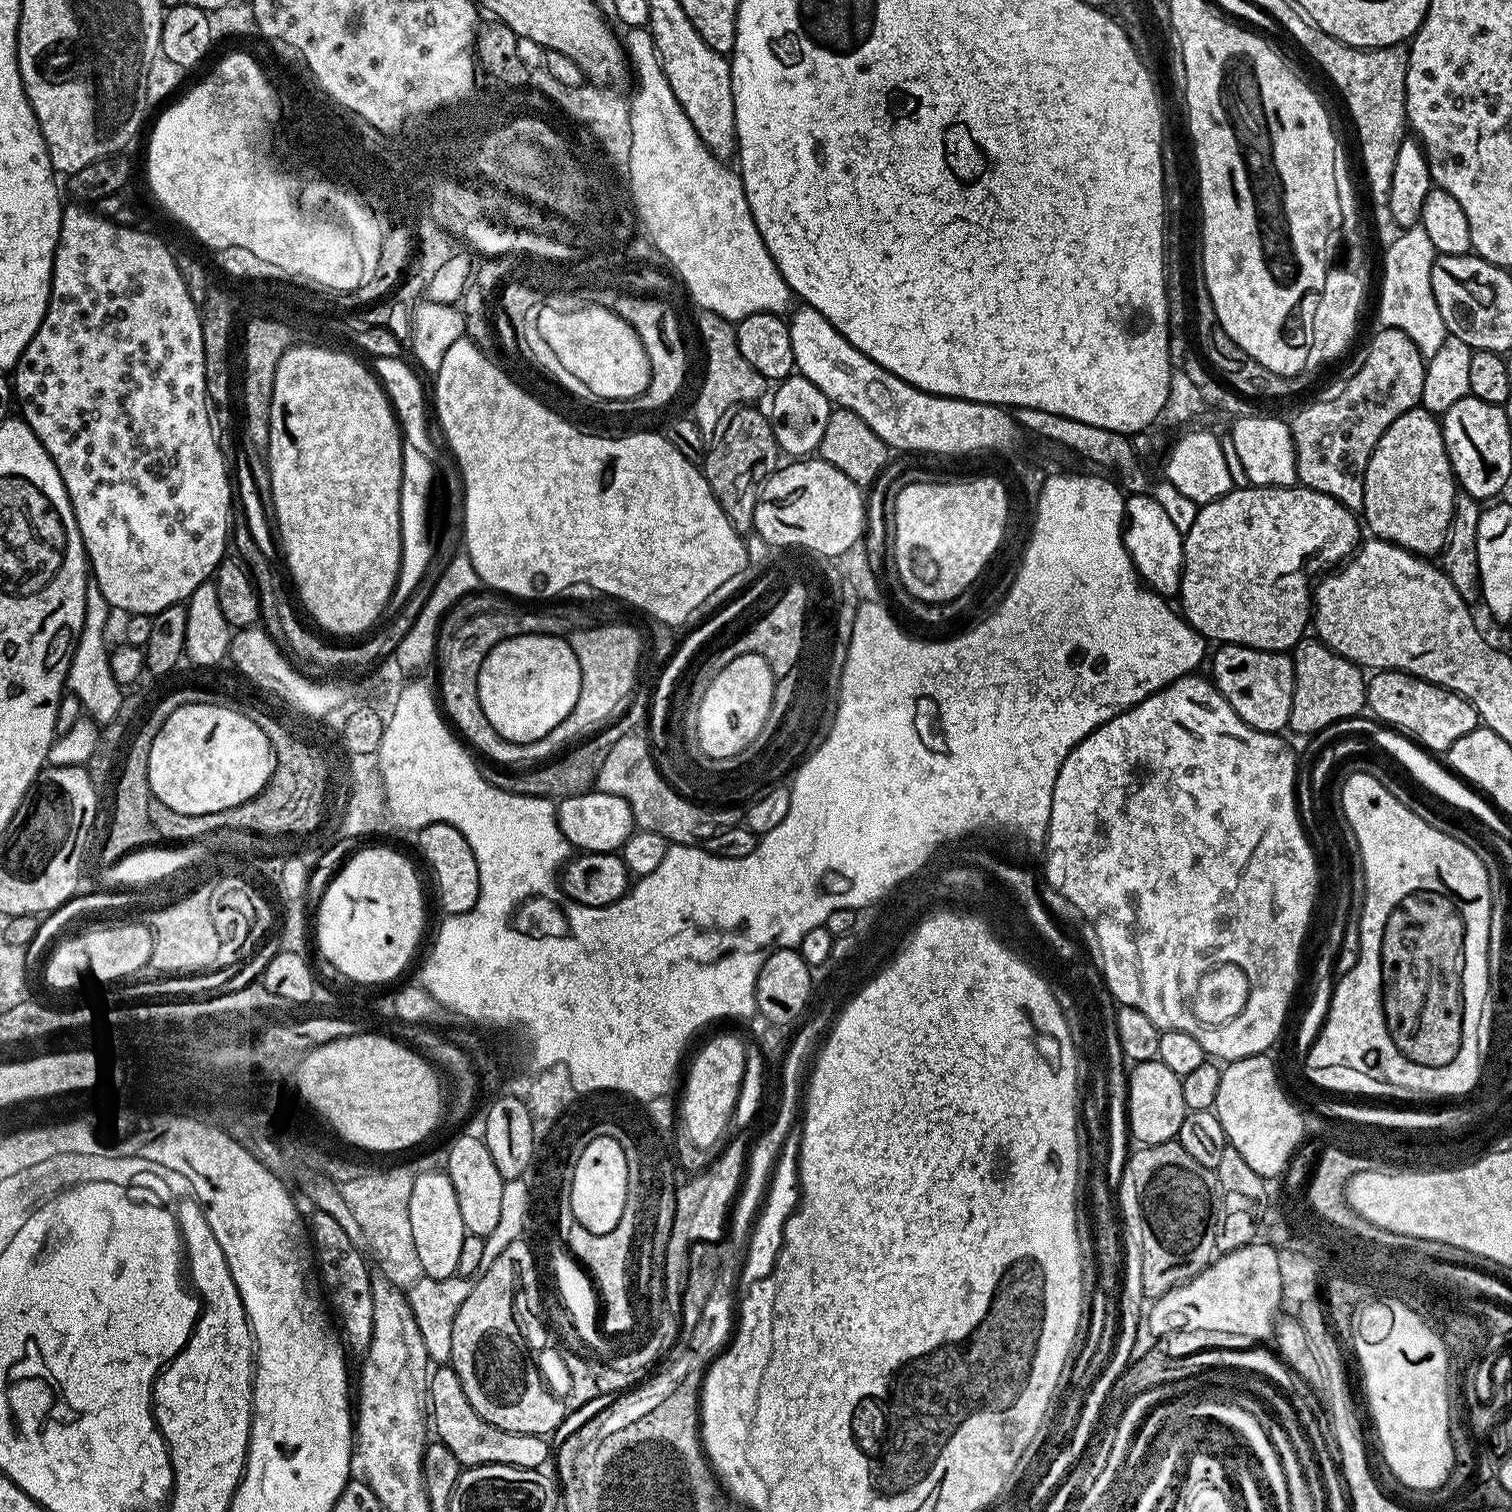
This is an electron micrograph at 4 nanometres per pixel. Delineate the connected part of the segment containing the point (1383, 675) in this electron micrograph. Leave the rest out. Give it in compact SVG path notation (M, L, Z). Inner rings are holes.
M1376 670L1366 680L1366 708L1377 716L1377 721L1391 726L1395 731L1413 739L1433 754L1444 754L1458 738L1470 734L1481 723L1480 716L1476 713L1476 707L1464 696L1443 688L1437 684L1431 684L1429 680L1417 680L1409 672L1394 672L1391 670Z

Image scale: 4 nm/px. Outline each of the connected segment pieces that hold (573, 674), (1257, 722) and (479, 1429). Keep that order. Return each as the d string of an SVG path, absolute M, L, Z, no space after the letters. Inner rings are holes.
M513 636L511 640L504 640L504 648L494 646L482 661L477 688L481 710L490 726L502 739L514 744L532 743L550 733L582 699L578 658L564 638L557 644L544 644L544 636Z
M1220 644L1217 649L1217 652L1213 656L1211 653L1210 656L1210 664L1212 660L1212 673L1210 673L1210 676L1216 687L1220 689L1222 695L1228 699L1230 706L1254 730L1258 730L1259 732L1274 732L1277 734L1283 733L1288 728L1288 719L1290 718L1290 710L1292 709L1292 695L1294 694L1294 686L1296 685L1296 669L1294 667L1293 657L1283 652L1263 652L1261 648L1247 648L1241 644Z
M436 1366L431 1369L428 1377L428 1403L435 1439L445 1444L464 1468L505 1464L515 1468L543 1469L547 1460L549 1463L549 1441L545 1437L507 1432L478 1415L474 1406L470 1406L470 1398L466 1398L466 1390L462 1390L462 1382L451 1366Z

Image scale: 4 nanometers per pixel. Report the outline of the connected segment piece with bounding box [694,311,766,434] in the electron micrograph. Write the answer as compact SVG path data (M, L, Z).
M701 311L696 320L700 331L700 340L704 343L704 381L700 384L700 393L696 396L694 419L700 431L705 434L715 432L720 419L732 408L752 406L764 392L766 379L758 370L750 366L739 350L736 337L737 325L713 312Z

